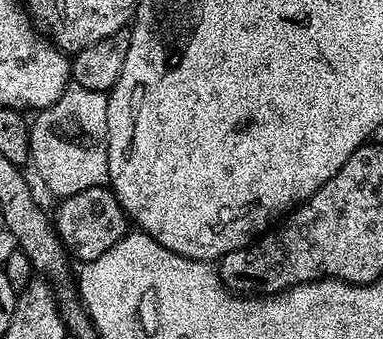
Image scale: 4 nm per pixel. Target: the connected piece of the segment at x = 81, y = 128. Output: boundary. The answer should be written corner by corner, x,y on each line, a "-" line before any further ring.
69,86
54,101
54,105
35,112
36,120
30,123
31,166
36,166
36,175
44,187
55,197
67,197
86,189
108,187
108,97
105,92

